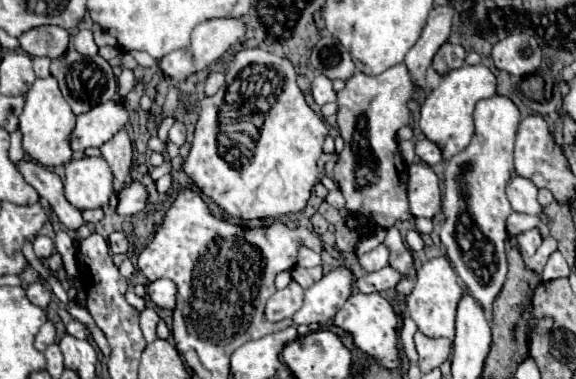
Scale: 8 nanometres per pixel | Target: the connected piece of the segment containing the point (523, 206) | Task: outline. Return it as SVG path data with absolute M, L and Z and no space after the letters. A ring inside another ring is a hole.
M514 174L506 192L508 192L508 200L514 212L524 212L530 216L538 216L542 212L542 206L536 200L538 188L530 180Z

